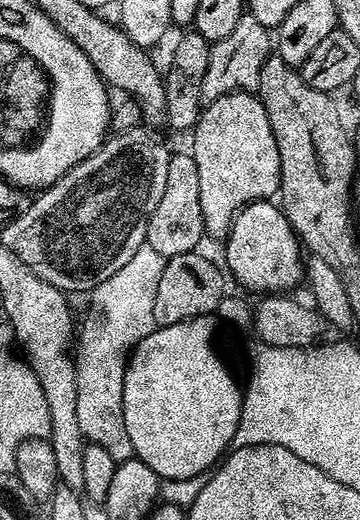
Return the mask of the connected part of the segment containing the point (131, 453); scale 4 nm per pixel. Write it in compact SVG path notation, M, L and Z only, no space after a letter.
M146 242L138 246L134 258L130 258L122 270L110 274L106 282L91 289L90 297L96 313L78 332L80 353L77 351L74 357L79 429L87 443L102 446L102 450L109 452L110 458L118 462L133 459L136 455L124 417L124 375L133 350L157 327L154 322L154 297L158 295L158 282L162 278L165 259Z

